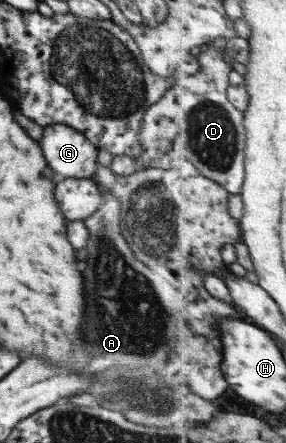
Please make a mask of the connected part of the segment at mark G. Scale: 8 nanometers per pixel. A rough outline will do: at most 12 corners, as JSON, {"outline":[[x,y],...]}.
{"outline":[[50,124],[36,143],[57,178],[94,179],[98,149]]}

